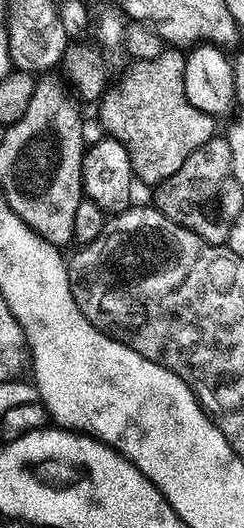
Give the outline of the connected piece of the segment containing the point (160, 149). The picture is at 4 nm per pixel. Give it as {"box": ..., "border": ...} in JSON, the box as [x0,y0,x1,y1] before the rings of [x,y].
{"box":[97,48,215,188],"border":[[[170,48],[158,58],[131,61],[130,67],[107,85],[104,95],[97,103],[98,118],[111,139],[118,141],[127,150],[133,177],[139,182],[147,182],[150,188],[166,184],[174,178],[180,164],[196,152],[208,139],[215,137],[215,121],[207,114],[198,111],[185,98],[183,74],[187,55],[181,49]]]}

